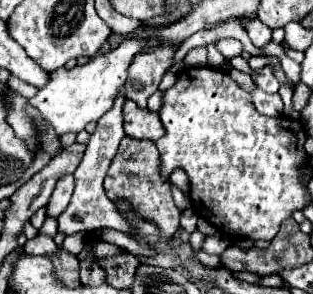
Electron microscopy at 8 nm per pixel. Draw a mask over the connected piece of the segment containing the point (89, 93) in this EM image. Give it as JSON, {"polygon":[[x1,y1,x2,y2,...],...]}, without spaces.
{"polygon":[[132,37,126,39,120,47,110,49,108,53,100,53,92,57,86,65,76,65,72,69,58,69,50,75,50,81,44,89,40,89,28,103,38,109,42,123,48,123,58,137,64,133,80,133,90,121,98,121,106,109,114,103,114,97,120,93,126,81,128,65,136,53,144,49,148,39]]}

